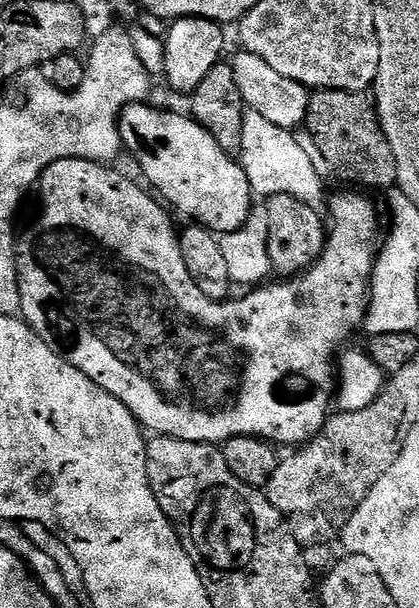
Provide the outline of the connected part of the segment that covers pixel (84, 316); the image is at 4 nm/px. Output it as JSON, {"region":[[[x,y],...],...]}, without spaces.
{"region":[[[84,158],[60,160],[42,174],[39,192],[40,188],[41,213],[25,233],[20,233],[17,242],[20,315],[29,328],[35,330],[35,334],[39,334],[39,338],[43,338],[43,342],[47,342],[47,346],[51,346],[55,354],[59,354],[59,358],[71,362],[75,370],[87,374],[91,382],[107,390],[107,394],[119,398],[119,402],[123,402],[123,406],[131,410],[131,414],[142,429],[158,436],[174,436],[187,442],[203,442],[218,446],[224,445],[226,440],[236,436],[255,436],[259,440],[268,440],[277,446],[282,446],[281,444],[300,446],[312,440],[321,431],[321,427],[331,415],[329,404],[331,408],[331,401],[335,396],[335,357],[346,343],[344,340],[356,328],[360,329],[364,325],[366,313],[369,311],[370,280],[375,267],[373,243],[377,240],[377,212],[367,197],[360,196],[365,194],[357,190],[345,190],[349,192],[337,192],[334,196],[332,193],[328,197],[327,209],[329,208],[330,214],[333,215],[331,235],[325,245],[325,251],[301,275],[277,282],[281,284],[262,283],[246,291],[244,293],[246,296],[242,300],[236,298],[212,300],[207,298],[207,294],[203,294],[203,290],[199,290],[199,286],[195,286],[195,282],[191,282],[191,274],[187,274],[187,266],[183,262],[178,229],[173,229],[173,220],[164,212],[166,209],[144,187],[141,189],[135,181],[128,180],[121,172],[116,172],[113,166]]]}

